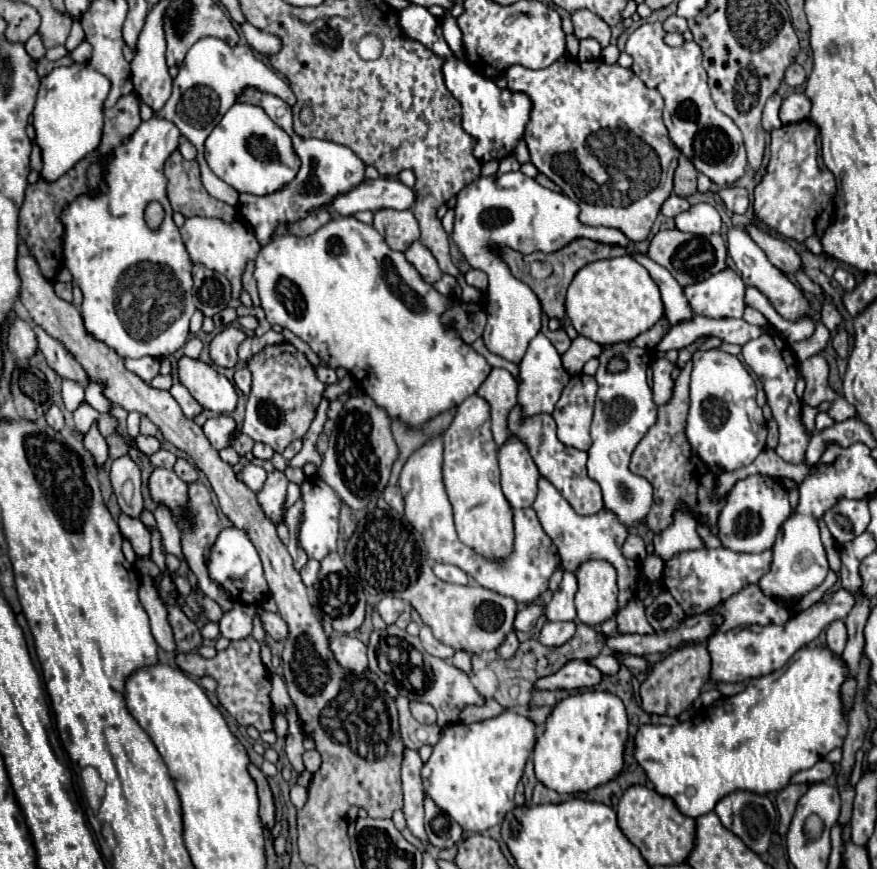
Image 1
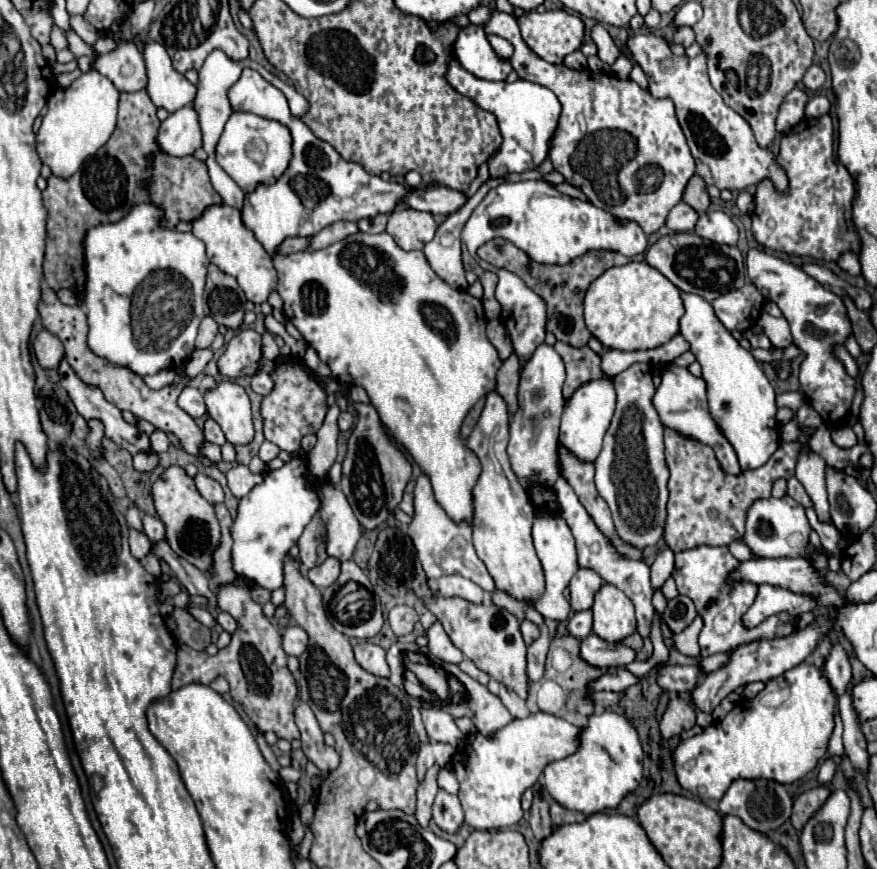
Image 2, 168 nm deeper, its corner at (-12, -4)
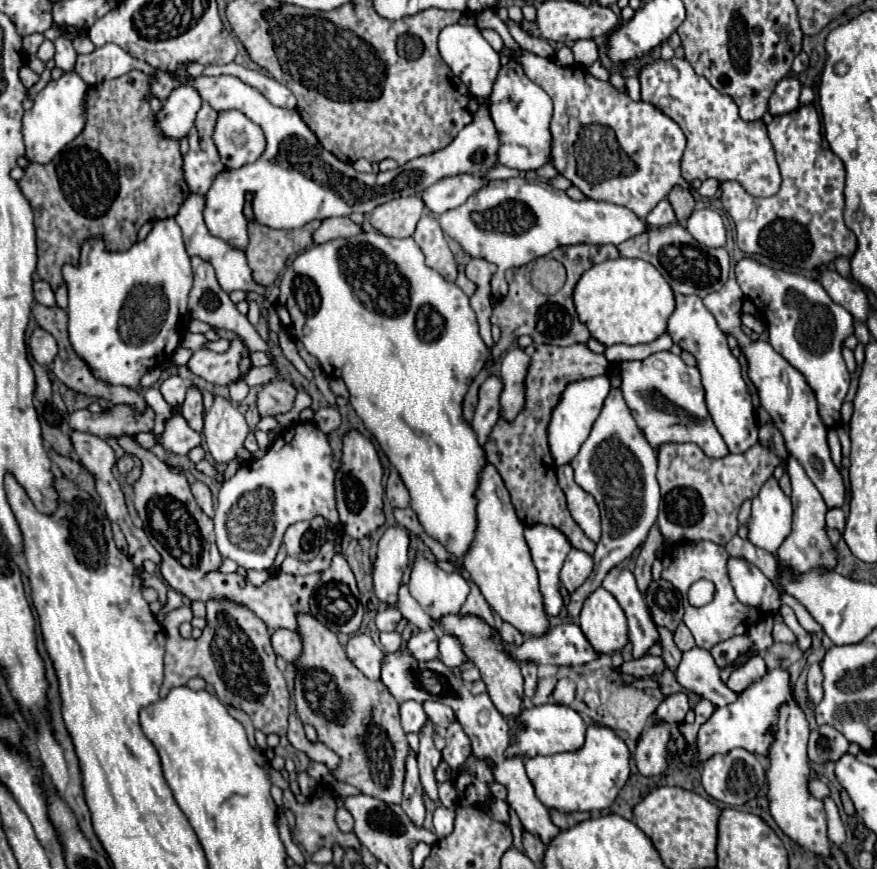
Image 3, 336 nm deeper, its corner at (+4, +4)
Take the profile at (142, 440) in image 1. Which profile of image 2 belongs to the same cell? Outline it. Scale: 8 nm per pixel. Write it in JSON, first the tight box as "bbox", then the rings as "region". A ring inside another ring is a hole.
{"bbox":[134,455,158,473],"region":[[[134,455],[134,469],[150,473],[158,465],[158,455]]]}

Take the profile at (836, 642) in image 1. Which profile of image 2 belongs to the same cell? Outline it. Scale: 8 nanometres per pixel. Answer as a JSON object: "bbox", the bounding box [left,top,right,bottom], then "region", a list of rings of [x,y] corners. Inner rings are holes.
{"bbox":[824,643,852,697],"region":[[[836,643],[832,647],[832,651],[826,659],[826,665],[824,665],[824,673],[826,673],[828,683],[830,683],[832,691],[836,693],[836,697],[844,695],[848,683],[852,681],[852,669],[850,669],[850,663],[848,663],[848,655],[842,649],[840,643]]]}

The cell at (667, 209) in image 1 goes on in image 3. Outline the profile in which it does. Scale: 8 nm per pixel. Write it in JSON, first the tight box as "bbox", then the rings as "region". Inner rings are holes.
{"bbox":[646,199,676,227],"region":[[[662,199],[646,217],[648,225],[650,227],[666,227],[666,225],[672,225],[676,223],[676,215],[674,215],[674,209],[670,205],[668,199]]]}

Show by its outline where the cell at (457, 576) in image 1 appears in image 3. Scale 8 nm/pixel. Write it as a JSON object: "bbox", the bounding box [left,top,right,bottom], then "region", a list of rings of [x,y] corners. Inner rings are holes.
{"bbox":[408,555,470,621],"region":[[[422,555],[416,557],[408,589],[422,609],[436,621],[446,613],[458,613],[470,593],[462,575],[446,573]]]}

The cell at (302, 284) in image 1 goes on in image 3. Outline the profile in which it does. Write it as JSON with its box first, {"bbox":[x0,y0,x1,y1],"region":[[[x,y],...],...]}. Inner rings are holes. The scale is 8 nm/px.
{"bbox":[276,231,488,559],"region":[[[362,231],[360,235],[352,235],[346,239],[340,237],[340,239],[332,239],[328,243],[322,243],[322,245],[314,245],[314,247],[310,245],[306,251],[296,255],[294,261],[282,271],[278,287],[280,287],[280,297],[276,303],[276,313],[282,321],[282,325],[288,329],[288,335],[292,339],[300,341],[306,347],[306,351],[320,361],[320,367],[328,377],[344,379],[344,383],[350,391],[350,403],[352,403],[354,411],[364,421],[366,429],[376,437],[376,441],[380,443],[380,447],[386,453],[386,457],[390,459],[390,463],[398,469],[398,473],[410,493],[410,507],[418,515],[424,531],[428,535],[432,535],[434,539],[438,539],[454,557],[462,559],[464,553],[468,551],[472,537],[474,537],[474,531],[476,531],[474,489],[478,483],[478,473],[486,463],[484,449],[478,445],[476,433],[472,431],[472,427],[468,423],[462,421],[462,399],[464,399],[472,379],[482,371],[486,357],[488,357],[488,349],[486,349],[484,341],[480,339],[480,333],[476,335],[476,329],[478,329],[476,315],[470,309],[470,301],[464,295],[464,291],[460,287],[456,287],[454,283],[446,281],[444,277],[440,277],[434,269],[430,269],[424,263],[424,253],[414,243],[412,237],[392,239],[392,237],[386,237],[378,231]]]}

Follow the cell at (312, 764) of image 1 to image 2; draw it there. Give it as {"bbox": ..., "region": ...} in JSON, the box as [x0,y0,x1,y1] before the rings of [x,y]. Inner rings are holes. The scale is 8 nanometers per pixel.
{"bbox":[296,701,340,771],"region":[[[298,701],[298,707],[296,707],[296,725],[302,733],[302,749],[306,753],[306,757],[316,765],[320,767],[322,771],[334,771],[340,763],[340,755],[334,751],[334,747],[328,747],[322,739],[322,729],[312,713],[312,709]]]}

